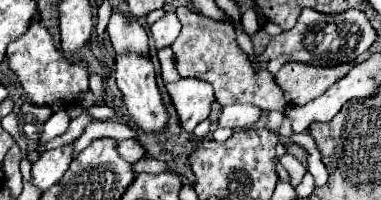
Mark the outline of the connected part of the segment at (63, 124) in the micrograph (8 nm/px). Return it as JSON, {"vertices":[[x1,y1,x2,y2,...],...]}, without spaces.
{"vertices":[[58,110,46,124,44,124,44,130,42,130,42,136,40,136,40,142,48,142,56,136,62,136,66,130,68,130,68,124,70,124,70,116,66,110]]}

